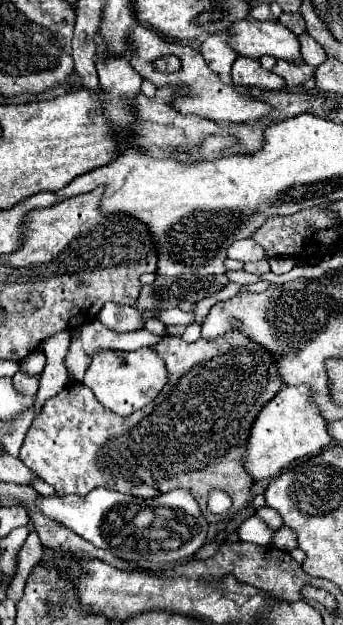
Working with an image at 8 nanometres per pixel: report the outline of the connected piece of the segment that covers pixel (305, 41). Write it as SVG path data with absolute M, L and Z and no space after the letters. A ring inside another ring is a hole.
M303 32L298 38L301 44L301 54L303 59L307 60L307 64L318 67L326 60L326 52L309 33Z

